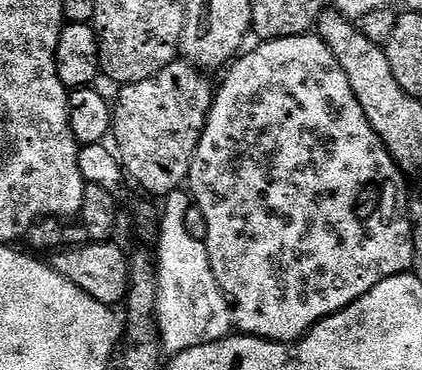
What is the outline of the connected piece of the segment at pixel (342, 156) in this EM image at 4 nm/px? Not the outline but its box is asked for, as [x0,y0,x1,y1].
[187,33,401,342]

